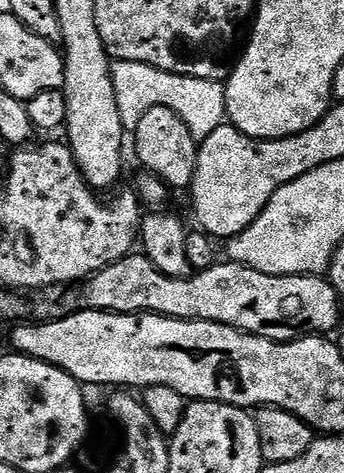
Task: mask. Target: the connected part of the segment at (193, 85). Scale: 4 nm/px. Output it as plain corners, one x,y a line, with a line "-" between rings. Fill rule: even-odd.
118,59
112,65
114,97
118,97
118,113
122,117
125,129
134,129
146,113
155,107
174,109
182,121
194,133
197,141
203,141
214,133
214,129
225,126
228,119
228,102
224,92
225,84
218,81
206,81
202,77
190,77
163,71
145,63
135,63

